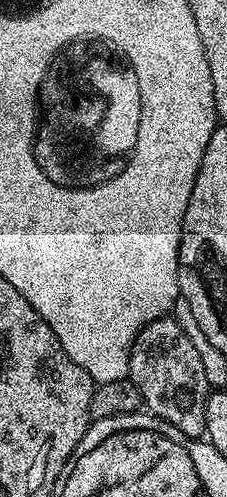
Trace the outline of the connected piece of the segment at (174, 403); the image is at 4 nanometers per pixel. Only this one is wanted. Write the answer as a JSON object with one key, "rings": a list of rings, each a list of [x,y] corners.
{"rings":[[[172,314],[158,318],[150,322],[140,331],[138,338],[134,338],[134,346],[130,350],[130,366],[128,367],[128,379],[138,386],[143,407],[152,415],[178,426],[182,434],[186,434],[195,440],[201,439],[206,430],[206,398],[210,387],[206,380],[205,367],[202,366],[202,357],[198,354],[190,340],[189,335],[178,324]]]}

